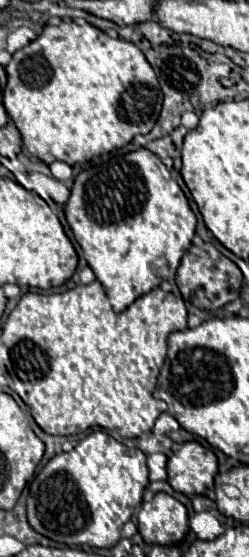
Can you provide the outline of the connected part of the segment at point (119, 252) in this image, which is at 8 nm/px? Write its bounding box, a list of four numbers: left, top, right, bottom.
[65,148,197,312]

